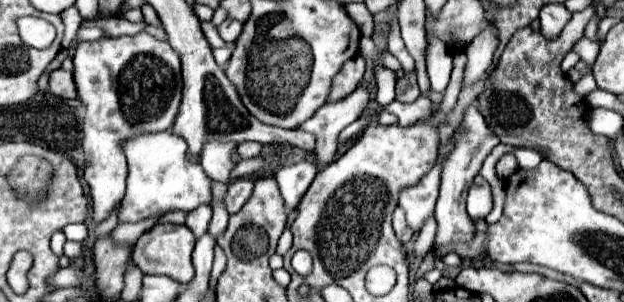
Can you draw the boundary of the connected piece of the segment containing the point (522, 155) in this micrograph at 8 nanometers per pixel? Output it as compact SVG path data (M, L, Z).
M518 147L512 151L516 155L516 161L520 167L536 167L536 159L542 159L542 155L534 149L524 149L524 147Z

